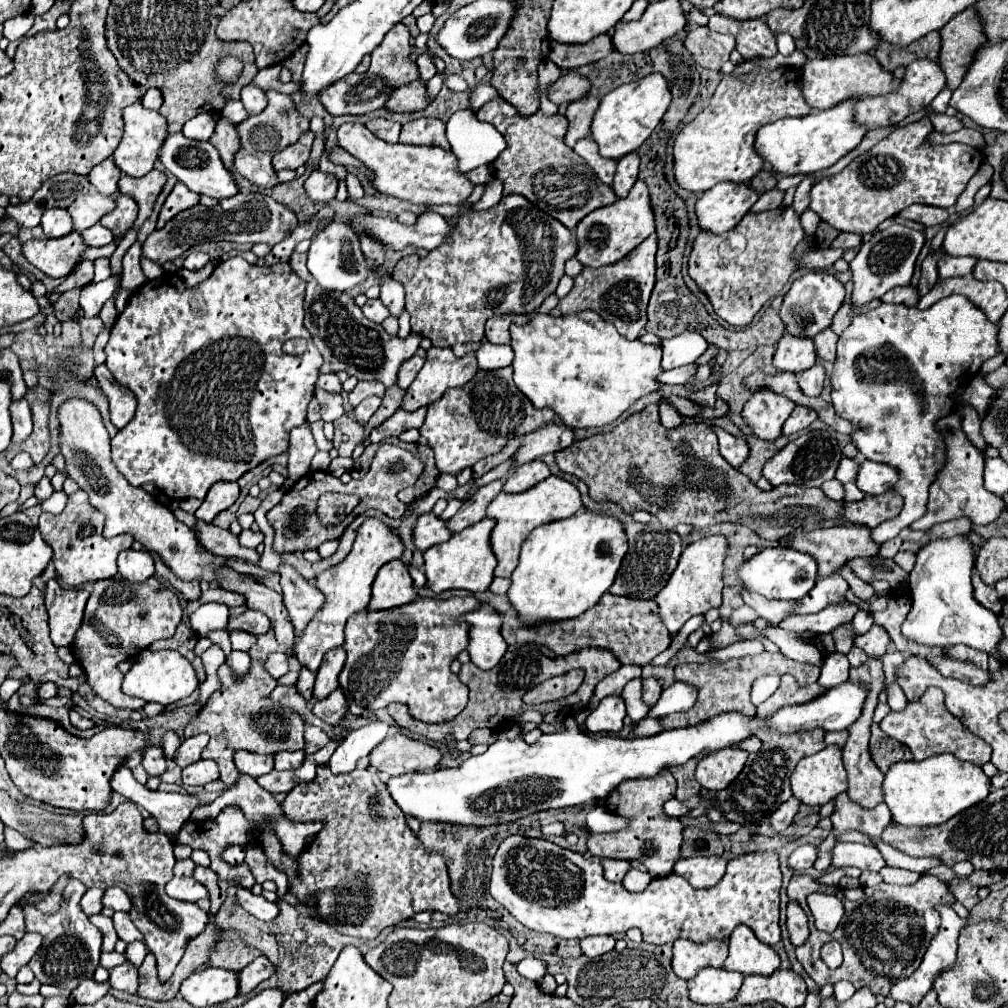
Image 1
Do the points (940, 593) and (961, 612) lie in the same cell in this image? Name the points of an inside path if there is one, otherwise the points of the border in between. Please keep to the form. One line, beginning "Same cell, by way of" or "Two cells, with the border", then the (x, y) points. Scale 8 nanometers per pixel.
Same cell, by way of (951, 602)

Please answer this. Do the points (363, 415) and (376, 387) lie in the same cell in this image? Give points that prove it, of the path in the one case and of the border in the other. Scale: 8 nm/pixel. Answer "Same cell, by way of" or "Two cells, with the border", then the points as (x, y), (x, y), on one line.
Two cells, with the border (354, 408), (356, 408), (356, 406), (358, 406), (358, 404), (360, 404), (362, 400), (368, 398), (368, 396), (376, 395), (382, 399)

